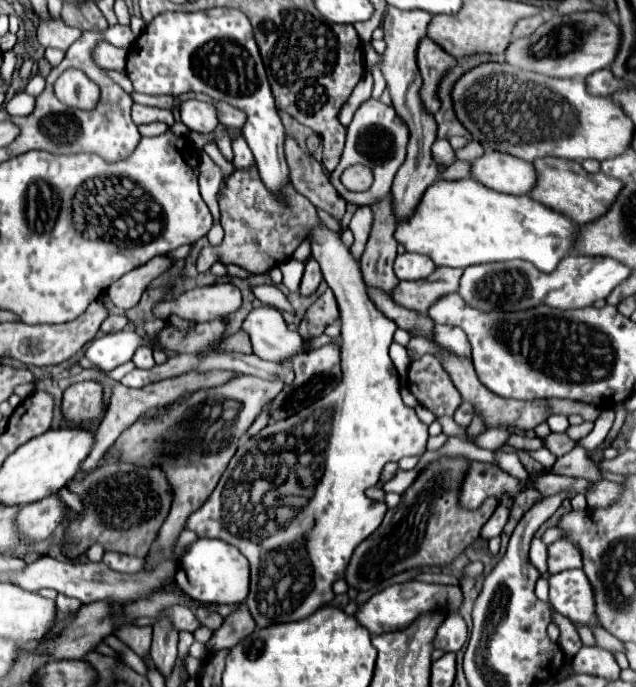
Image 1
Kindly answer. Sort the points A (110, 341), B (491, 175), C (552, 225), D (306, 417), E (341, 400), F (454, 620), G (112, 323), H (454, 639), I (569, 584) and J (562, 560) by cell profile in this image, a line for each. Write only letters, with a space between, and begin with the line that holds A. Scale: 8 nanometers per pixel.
A
B
C
D E
F H
G
I
J

